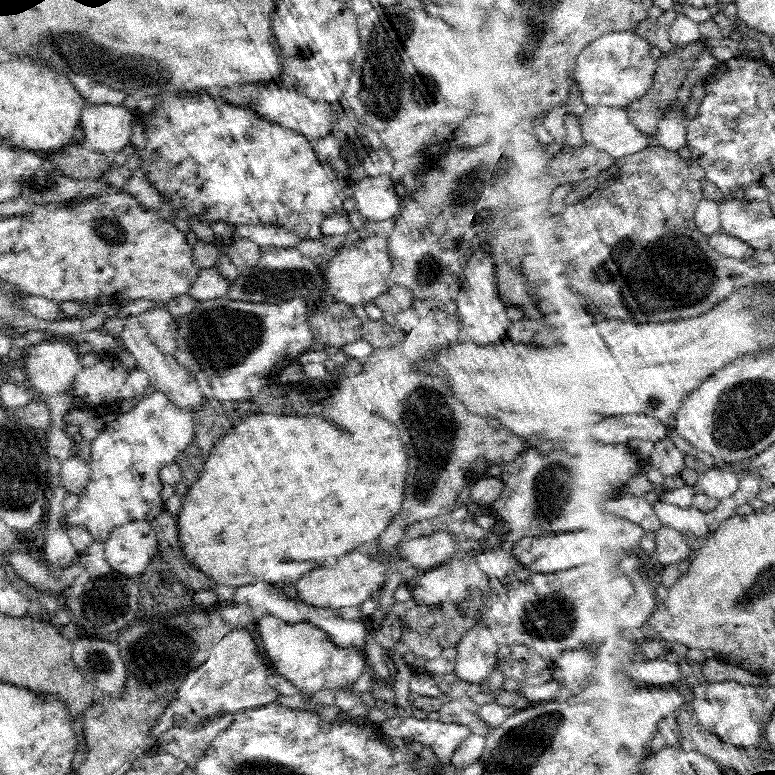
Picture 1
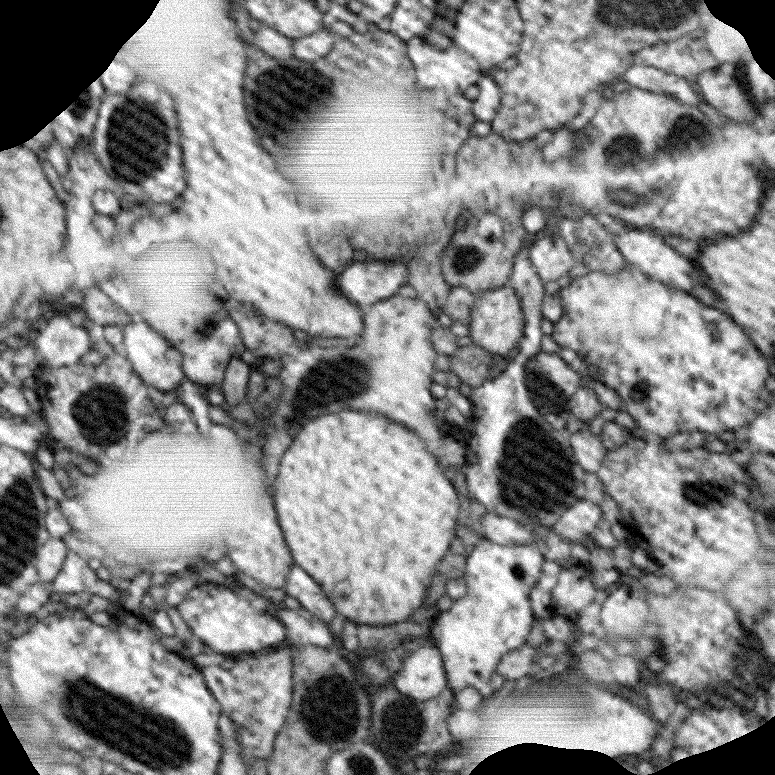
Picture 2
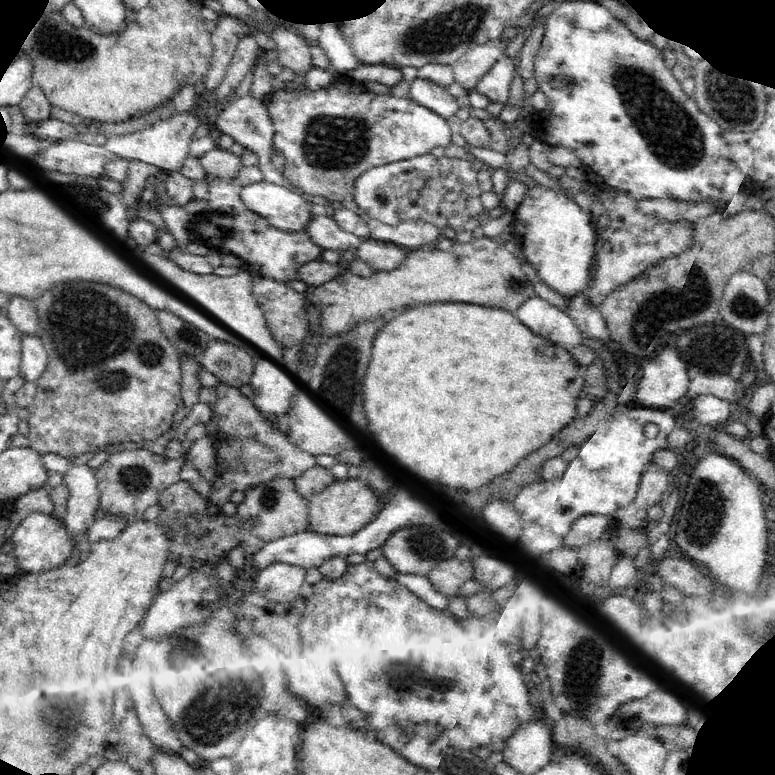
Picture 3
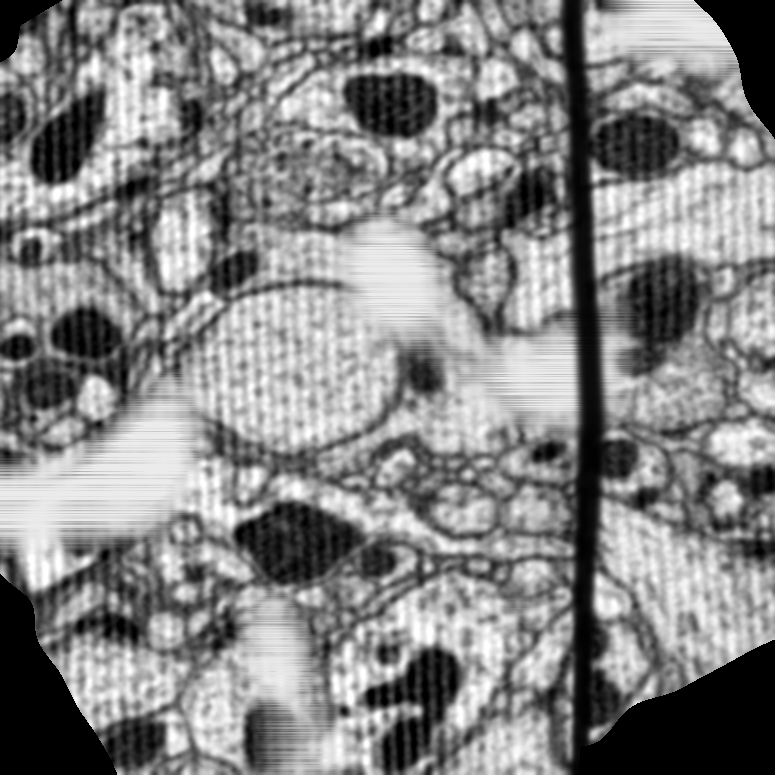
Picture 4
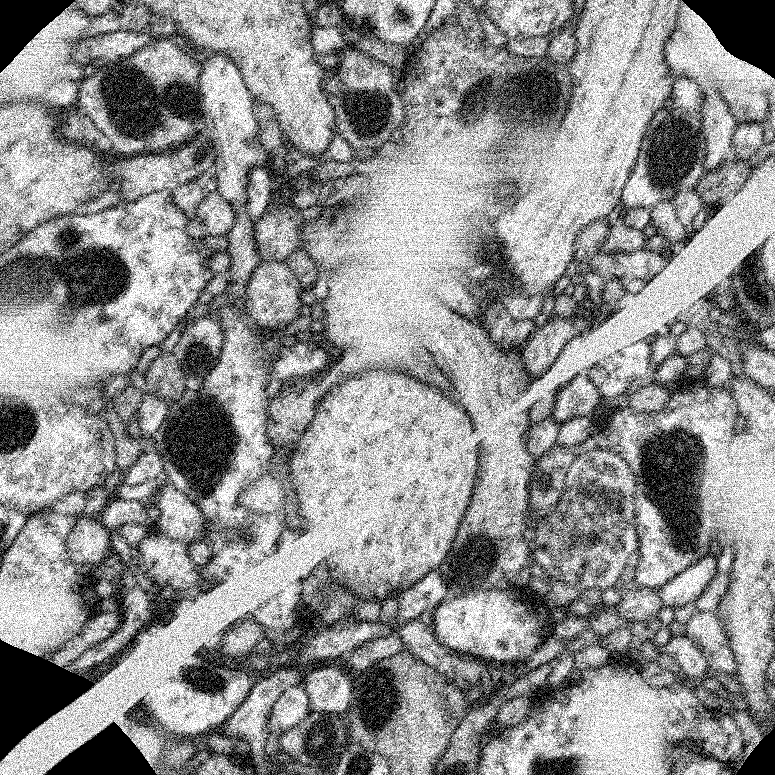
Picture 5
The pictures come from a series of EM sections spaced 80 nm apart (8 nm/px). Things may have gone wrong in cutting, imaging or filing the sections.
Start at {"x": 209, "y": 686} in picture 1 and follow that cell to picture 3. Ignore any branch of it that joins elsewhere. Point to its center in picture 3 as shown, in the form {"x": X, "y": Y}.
{"x": 632, "y": 242}

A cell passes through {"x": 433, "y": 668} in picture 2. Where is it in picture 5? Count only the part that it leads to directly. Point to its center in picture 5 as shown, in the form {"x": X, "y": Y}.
{"x": 330, "y": 688}

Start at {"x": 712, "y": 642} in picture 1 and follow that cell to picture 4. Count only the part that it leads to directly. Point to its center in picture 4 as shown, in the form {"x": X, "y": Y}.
{"x": 606, "y": 21}

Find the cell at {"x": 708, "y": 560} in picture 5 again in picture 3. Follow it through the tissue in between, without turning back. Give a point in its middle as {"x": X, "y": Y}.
{"x": 436, "y": 97}

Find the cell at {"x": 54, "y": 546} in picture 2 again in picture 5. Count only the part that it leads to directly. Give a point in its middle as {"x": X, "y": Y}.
{"x": 706, "y": 630}

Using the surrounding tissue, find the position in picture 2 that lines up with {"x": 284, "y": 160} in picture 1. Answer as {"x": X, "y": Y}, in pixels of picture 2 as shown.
{"x": 635, "y": 310}

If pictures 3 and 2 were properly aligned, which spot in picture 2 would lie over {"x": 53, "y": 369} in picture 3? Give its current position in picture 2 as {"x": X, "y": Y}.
{"x": 326, "y": 60}

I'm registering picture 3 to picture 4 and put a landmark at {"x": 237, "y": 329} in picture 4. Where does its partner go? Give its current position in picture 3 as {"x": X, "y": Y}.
{"x": 504, "y": 348}

